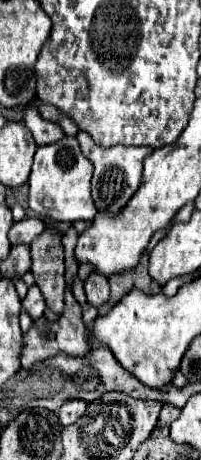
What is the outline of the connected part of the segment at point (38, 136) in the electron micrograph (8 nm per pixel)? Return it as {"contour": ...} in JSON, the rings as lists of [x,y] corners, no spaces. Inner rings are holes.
{"contour":[[[33,103],[27,105],[25,125],[33,133],[33,139],[35,139],[37,145],[49,145],[49,143],[55,143],[57,139],[63,139],[65,137],[63,127],[59,123],[51,123],[51,121],[41,119],[41,115],[37,113],[37,109],[35,109]]]}

